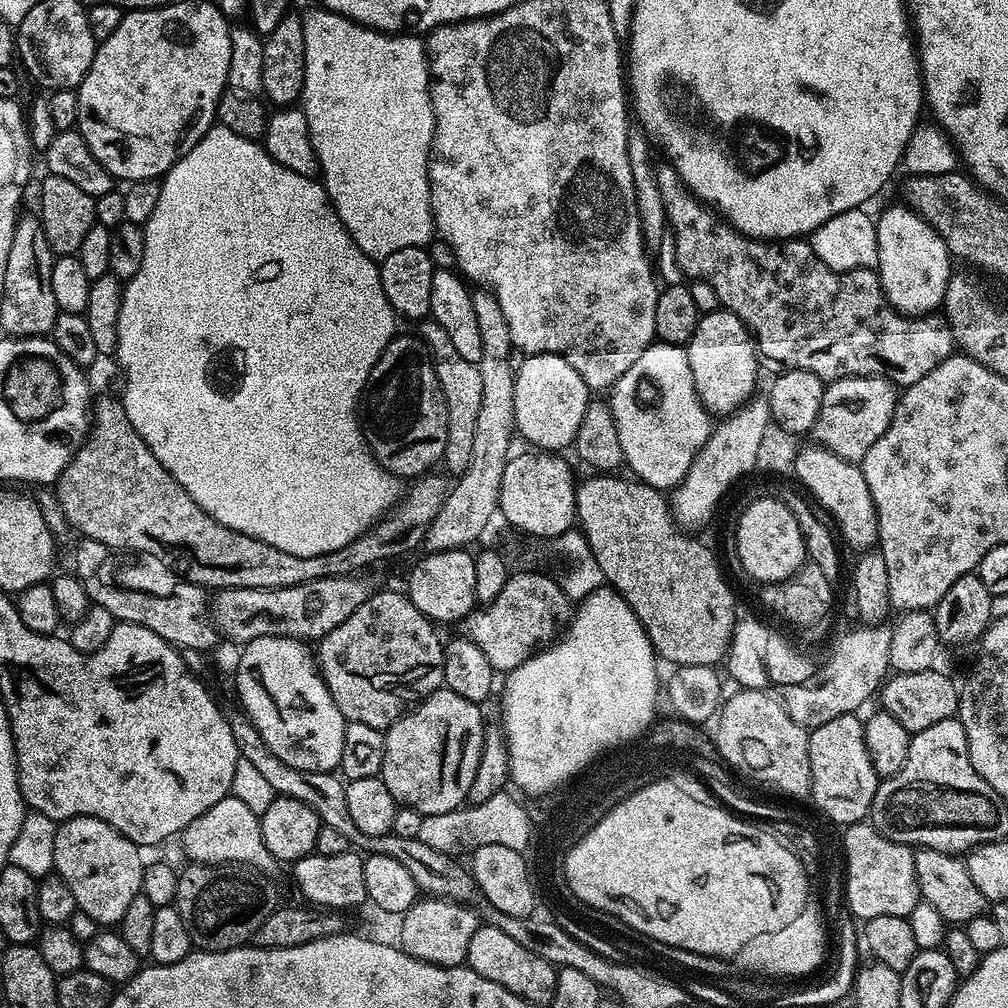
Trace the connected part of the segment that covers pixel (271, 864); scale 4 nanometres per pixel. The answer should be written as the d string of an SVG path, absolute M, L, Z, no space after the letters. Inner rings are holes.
M231 794L223 796L214 806L210 806L210 810L206 810L201 816L194 818L184 828L182 841L184 840L184 852L188 855L187 859L197 864L253 863L263 865L271 873L277 867L278 861L270 854L270 850L266 848L266 842L263 841L263 835L260 833L260 819L259 815L252 813L249 806L246 806L236 796Z

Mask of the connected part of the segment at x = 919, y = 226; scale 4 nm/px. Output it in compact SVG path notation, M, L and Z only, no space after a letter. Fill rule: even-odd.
M899 207L886 209L876 220L878 258L875 263L880 284L896 311L915 317L932 314L944 303L946 286L954 275L954 260L934 228L911 208Z

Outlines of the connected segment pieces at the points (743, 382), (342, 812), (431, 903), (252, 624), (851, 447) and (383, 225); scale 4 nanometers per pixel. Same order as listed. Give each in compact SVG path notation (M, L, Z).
M717 310L703 313L686 351L690 374L694 382L698 382L696 390L704 392L704 407L714 406L714 414L730 414L730 406L736 408L736 400L750 390L750 382L758 382L758 377L752 373L758 359L756 341L747 326L732 312Z
M237 701L221 703L221 712L226 718L227 725L230 726L230 732L234 737L235 745L238 746L240 755L251 761L253 765L261 772L266 781L269 782L275 793L293 796L311 805L321 823L325 826L336 828L338 832L346 836L349 845L357 851L369 855L390 856L403 864L411 865L415 860L415 852L418 851L424 856L432 856L433 850L424 845L418 838L398 837L393 832L382 835L368 835L354 824L352 815L348 810L346 800L345 783L339 775L326 775L324 777L313 777L304 775L295 768L288 767L273 751L266 746L265 739L258 734L258 730L253 726L252 720L245 714L243 708Z
M420 898L411 904L400 920L399 947L408 955L436 964L440 968L458 968L467 961L467 947L474 936L478 920L463 903L447 898Z
M327 576L285 588L217 588L210 596L210 615L219 635L247 642L258 636L291 635L322 638L334 626L342 626L370 595L364 580L351 576Z
M847 376L833 380L822 394L822 406L810 433L819 447L838 454L844 460L863 461L866 450L886 434L898 399L897 389L880 376Z
M317 6L302 16L302 34L304 35L304 95L302 107L308 123L308 133L312 136L312 145L320 163L319 179L322 181L332 209L346 226L346 230L354 238L354 242L367 256L379 262L394 254L394 250L403 248L419 248L427 245L428 239L434 236L432 222L432 203L430 202L430 186L428 185L428 161L432 151L432 134L434 132L434 110L428 89L428 57L426 44L419 35L389 34L377 32L374 28L365 28L355 20L348 20L331 12L328 8Z

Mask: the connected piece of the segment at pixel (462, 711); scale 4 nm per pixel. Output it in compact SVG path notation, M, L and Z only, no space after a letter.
M440 687L385 731L380 777L394 800L422 816L457 810L468 792L484 746L481 707Z

